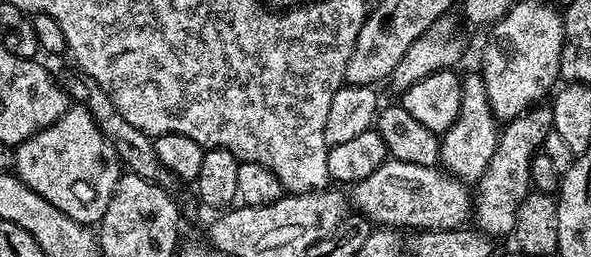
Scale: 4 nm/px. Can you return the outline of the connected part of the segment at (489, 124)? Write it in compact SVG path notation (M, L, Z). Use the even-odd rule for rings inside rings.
M473 71L470 77L462 76L459 116L440 138L440 164L444 171L464 183L476 183L487 171L487 163L491 163L491 155L495 155L498 136L499 122L491 111L484 78L477 71Z

